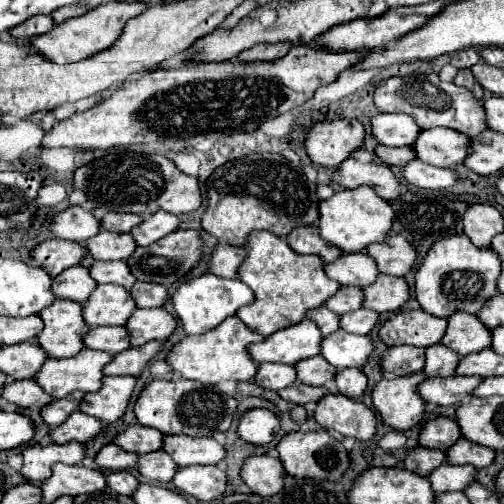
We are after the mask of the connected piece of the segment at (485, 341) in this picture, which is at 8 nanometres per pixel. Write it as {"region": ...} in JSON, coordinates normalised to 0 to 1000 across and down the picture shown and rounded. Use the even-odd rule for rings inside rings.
{"region":[[[905,617],[889,629],[889,653],[877,685],[901,692],[913,708],[921,708],[968,692],[976,685],[976,657],[960,649],[944,625]]]}

